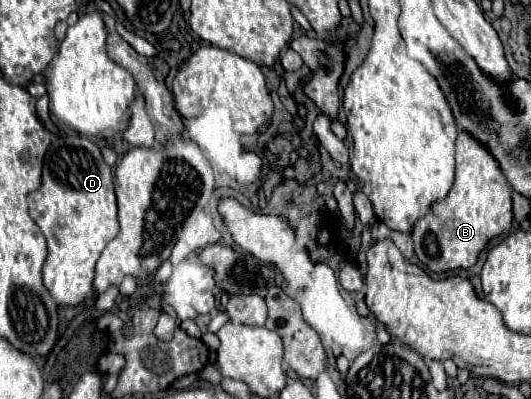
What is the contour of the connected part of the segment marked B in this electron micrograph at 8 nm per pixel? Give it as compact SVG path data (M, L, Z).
M459 133L456 140L456 165L455 183L449 191L449 195L443 201L433 203L431 211L421 217L415 227L413 227L413 243L415 243L415 255L419 261L433 273L443 273L443 271L455 271L455 269L469 269L477 263L481 251L485 245L499 235L507 235L513 225L513 205L511 205L511 187L505 181L505 175L501 173L497 161L489 155L489 151L475 141L467 133Z

